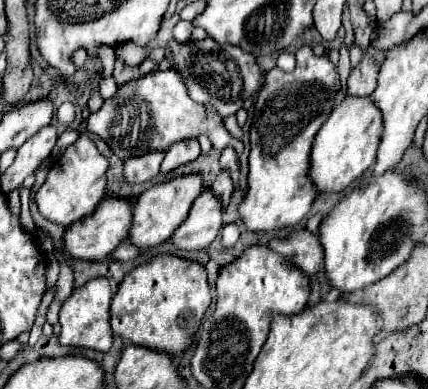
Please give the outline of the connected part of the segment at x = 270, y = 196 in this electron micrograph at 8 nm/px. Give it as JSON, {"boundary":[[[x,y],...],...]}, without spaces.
{"boundary":[[[311,46],[299,48],[295,56],[295,70],[269,70],[265,88],[255,98],[247,194],[239,204],[239,216],[247,232],[271,232],[295,226],[311,210],[311,204],[317,198],[317,192],[307,178],[309,154],[317,130],[333,112],[339,96],[337,72],[329,58],[315,56]]]}

